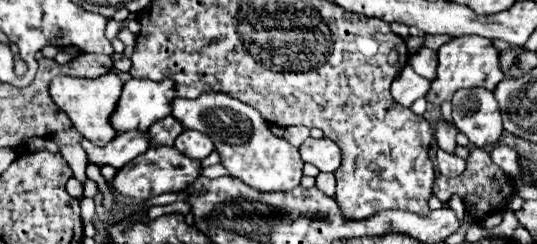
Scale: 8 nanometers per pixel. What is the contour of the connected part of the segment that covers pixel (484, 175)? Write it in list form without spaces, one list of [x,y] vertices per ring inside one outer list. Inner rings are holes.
[[[471,148],[471,156],[467,160],[467,168],[465,172],[459,176],[459,178],[445,178],[445,176],[437,176],[435,178],[435,186],[433,186],[433,194],[447,202],[451,194],[459,194],[465,202],[465,206],[471,210],[471,214],[477,218],[483,218],[485,214],[493,212],[493,210],[503,210],[509,196],[513,194],[513,182],[503,174],[499,172],[499,168],[493,164],[491,156],[487,150],[483,148]],[[479,202],[479,204],[477,204]]]

